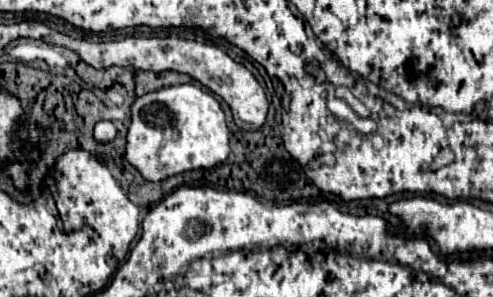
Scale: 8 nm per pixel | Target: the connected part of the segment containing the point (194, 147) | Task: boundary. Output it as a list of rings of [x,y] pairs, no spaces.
[[[192,83],[146,93],[132,103],[130,111],[126,159],[146,181],[162,181],[190,169],[208,169],[222,163],[230,153],[230,133],[220,103]]]

